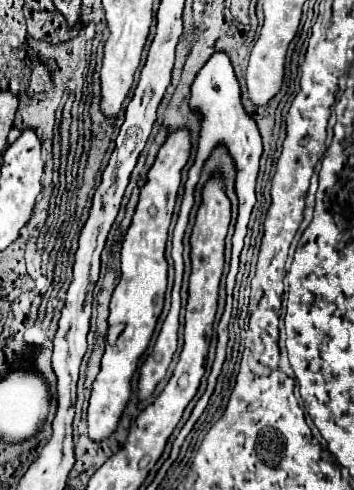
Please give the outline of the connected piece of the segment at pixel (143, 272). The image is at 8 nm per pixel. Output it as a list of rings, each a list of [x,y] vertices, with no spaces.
[[[178,128],[176,132],[168,134],[166,142],[158,150],[152,168],[148,170],[148,182],[140,190],[140,202],[136,206],[136,214],[122,242],[122,278],[110,300],[108,324],[114,326],[124,322],[126,328],[114,344],[106,342],[100,372],[92,384],[92,396],[88,404],[88,430],[90,438],[96,442],[110,436],[118,426],[122,410],[126,408],[126,402],[130,398],[130,378],[138,366],[140,356],[150,344],[158,316],[164,306],[166,268],[168,268],[164,248],[172,210],[176,204],[176,194],[180,188],[182,168],[186,166],[188,158],[190,158],[190,132],[188,128]]]

